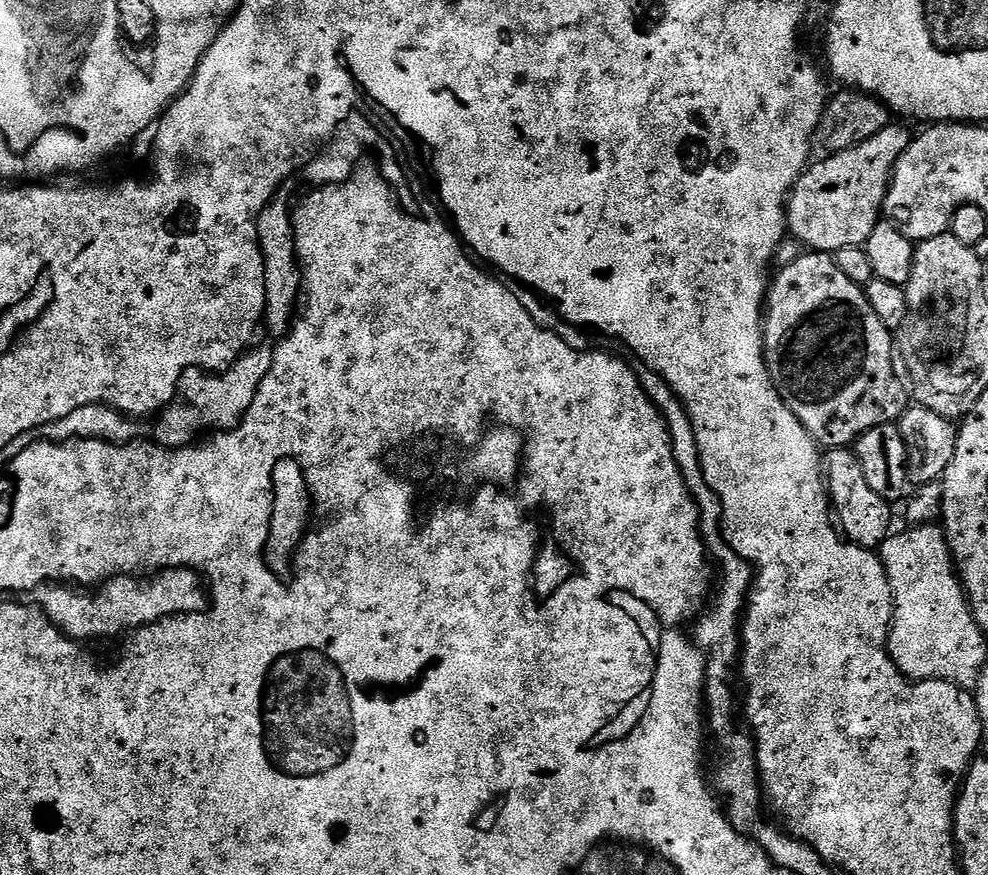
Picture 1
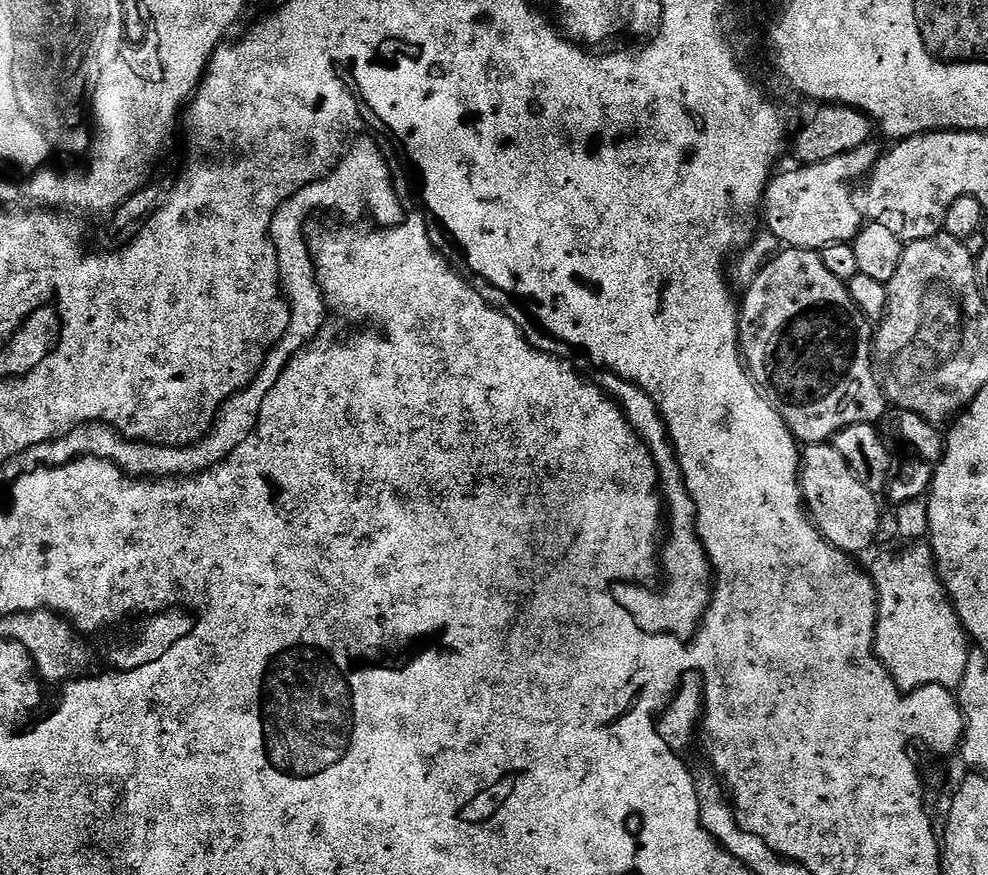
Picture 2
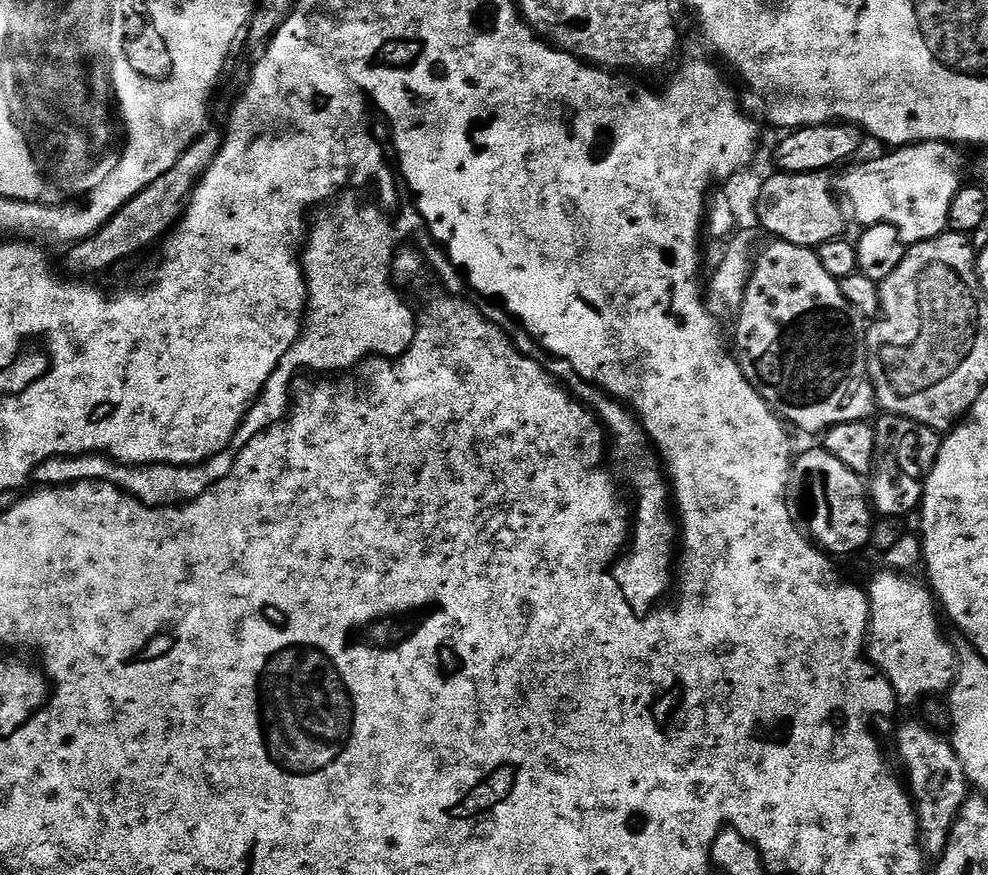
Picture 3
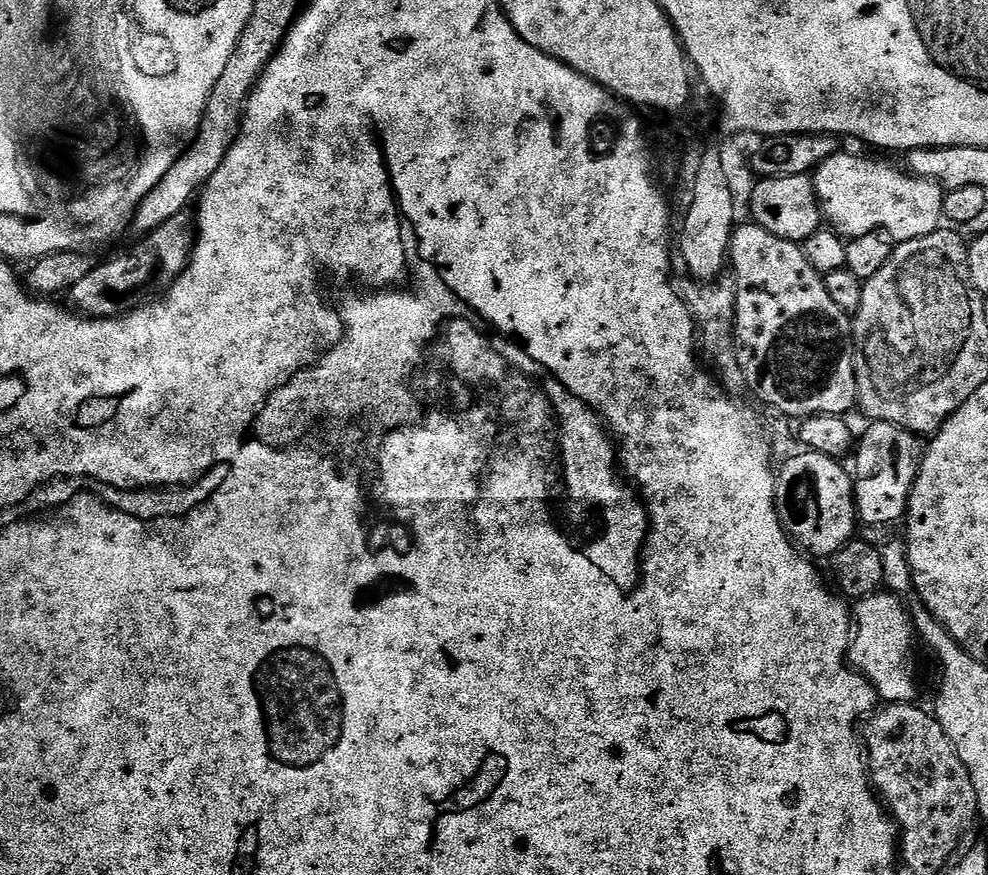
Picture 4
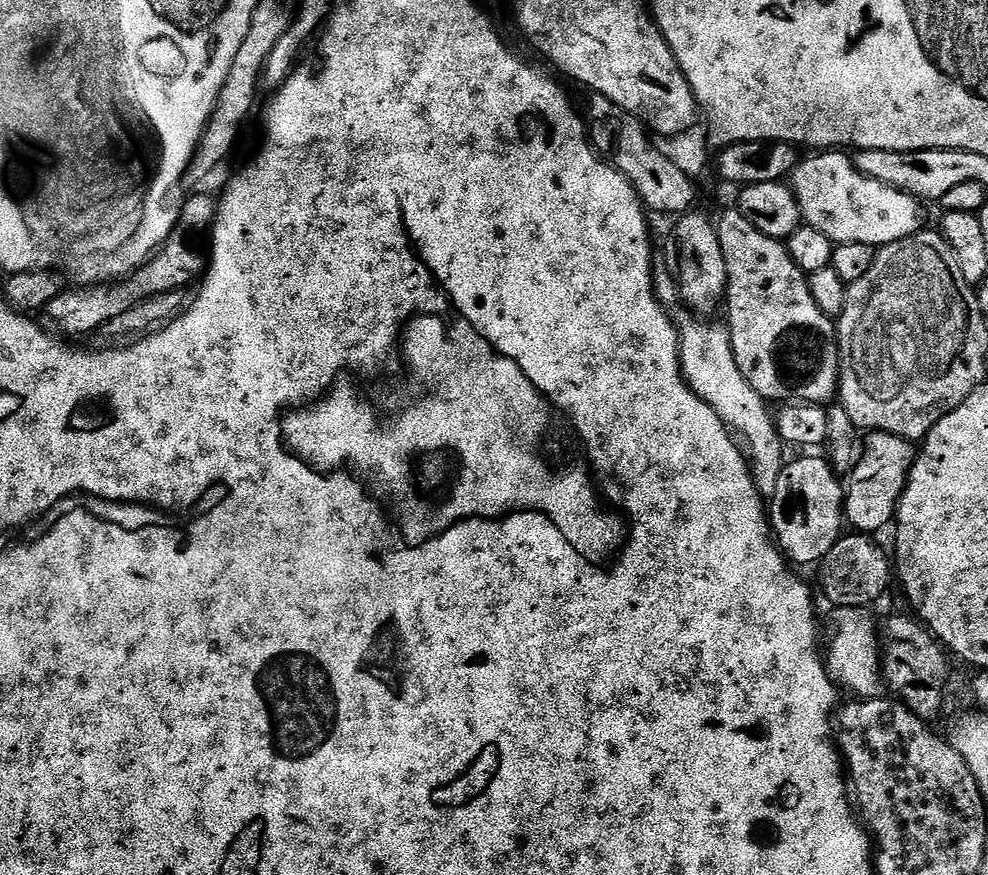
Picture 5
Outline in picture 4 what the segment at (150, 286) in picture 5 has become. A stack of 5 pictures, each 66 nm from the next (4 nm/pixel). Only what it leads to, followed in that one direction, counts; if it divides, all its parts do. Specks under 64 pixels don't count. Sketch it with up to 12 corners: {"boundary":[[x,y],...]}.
{"boundary":[[174,214],[136,256],[89,267],[70,293],[111,320],[143,288],[167,290],[192,260],[198,216]]}

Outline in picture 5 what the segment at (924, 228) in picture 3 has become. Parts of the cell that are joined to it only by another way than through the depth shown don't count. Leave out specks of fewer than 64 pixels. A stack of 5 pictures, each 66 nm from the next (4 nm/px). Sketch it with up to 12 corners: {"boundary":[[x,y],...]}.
{"boundary":[[820,150],[791,172],[803,223],[833,245],[921,231],[921,201]]}

